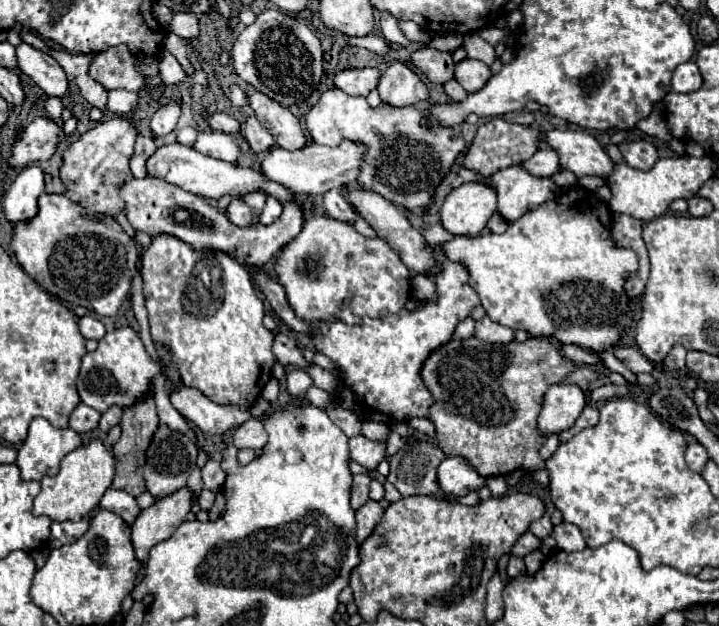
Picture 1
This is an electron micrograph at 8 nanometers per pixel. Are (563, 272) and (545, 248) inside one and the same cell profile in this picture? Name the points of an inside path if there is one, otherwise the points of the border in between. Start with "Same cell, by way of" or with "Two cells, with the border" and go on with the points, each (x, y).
Same cell, by way of (548, 264)

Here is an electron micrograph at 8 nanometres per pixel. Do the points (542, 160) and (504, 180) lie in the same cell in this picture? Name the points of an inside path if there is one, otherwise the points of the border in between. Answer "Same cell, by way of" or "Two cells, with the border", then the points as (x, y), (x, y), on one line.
Two cells, with the border (520, 166), (524, 168), (525, 171), (528, 171), (531, 175), (537, 176), (538, 178), (551, 178)

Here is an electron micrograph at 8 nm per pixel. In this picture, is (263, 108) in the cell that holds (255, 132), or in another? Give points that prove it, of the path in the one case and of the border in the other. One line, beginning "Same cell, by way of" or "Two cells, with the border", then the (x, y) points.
Two cells, with the border (251, 113), (255, 114), (255, 117), (257, 117), (257, 119), (269, 130), (269, 133), (273, 136), (273, 139), (275, 139), (276, 144)

